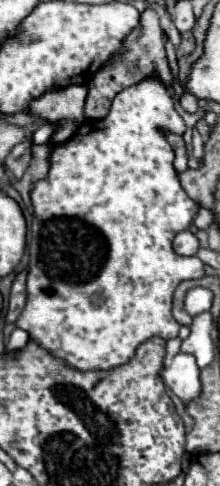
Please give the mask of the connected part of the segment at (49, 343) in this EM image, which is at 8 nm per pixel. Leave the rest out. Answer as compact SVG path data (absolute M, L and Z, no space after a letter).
M158 75L144 77L136 85L120 91L114 97L110 113L104 119L98 119L98 121L86 119L78 127L78 131L76 131L78 135L74 135L66 143L58 145L52 151L52 163L50 163L48 177L36 181L32 191L30 191L30 199L32 199L32 207L34 207L34 219L32 219L32 243L28 249L28 253L30 253L30 265L28 265L28 275L26 275L28 297L26 297L26 307L20 315L20 319L16 321L16 325L20 329L28 331L30 337L36 339L42 347L46 347L56 357L64 359L66 363L70 363L76 369L112 369L112 367L122 365L128 359L132 359L136 347L154 335L158 335L162 339L178 337L180 323L172 317L172 311L170 311L174 289L178 287L178 283L182 283L186 279L202 279L204 277L204 263L198 257L180 257L172 249L174 235L192 225L192 219L198 213L198 205L184 193L184 189L178 181L178 173L172 165L174 151L172 151L170 143L166 141L162 123L168 123L168 133L184 133L186 131L186 123L180 117L180 113L176 111L174 97L172 97L170 89L164 85L164 81Z

